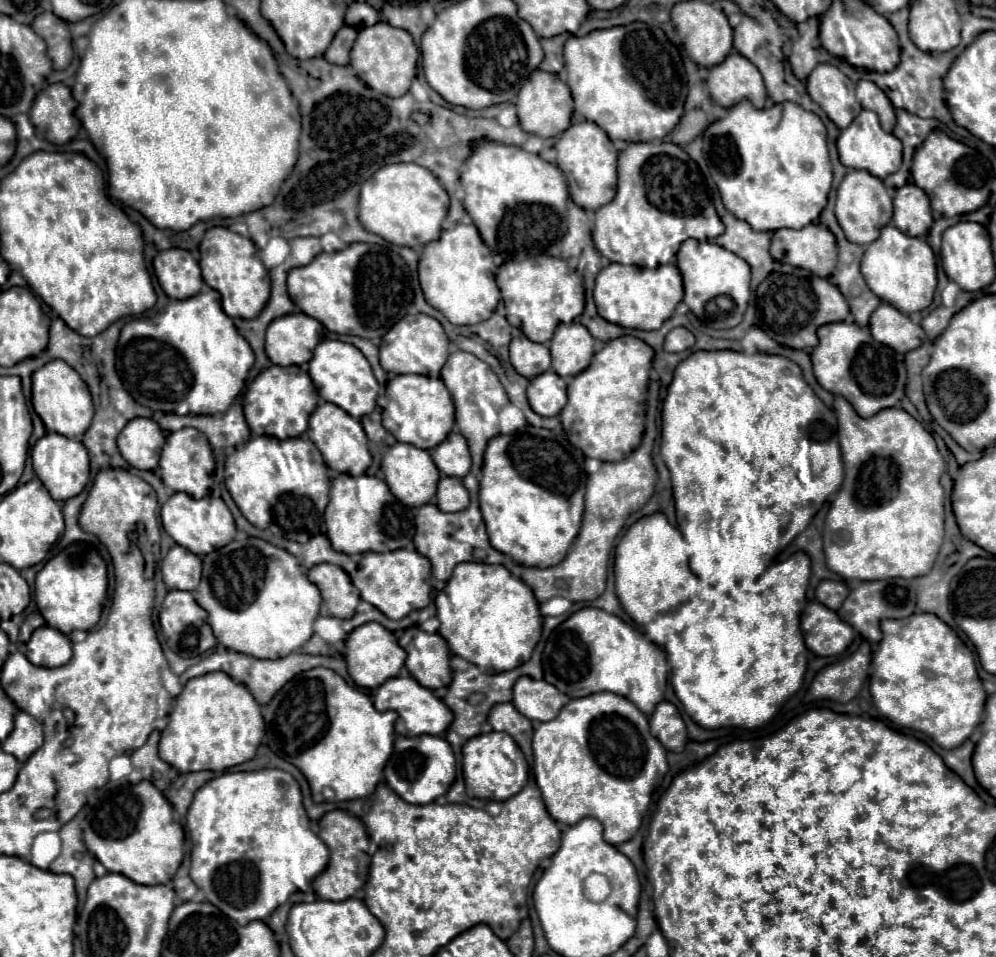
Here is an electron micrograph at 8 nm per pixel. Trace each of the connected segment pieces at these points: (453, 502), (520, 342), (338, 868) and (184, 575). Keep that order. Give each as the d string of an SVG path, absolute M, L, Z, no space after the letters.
M441 476L439 486L437 486L437 496L435 504L443 512L459 512L469 506L469 492L465 490L463 482L459 478L449 478Z
M515 336L511 340L509 354L513 368L525 378L535 378L551 366L549 348L545 344L531 342L527 336Z
M343 810L327 812L319 820L319 826L321 826L319 836L327 844L327 848L331 852L331 860L329 860L329 866L313 882L315 894L323 900L335 900L335 902L347 900L365 884L367 866L370 866L371 856L365 852L365 848L369 848L369 838L367 838L365 826L357 816L347 814Z
M173 546L161 562L161 572L169 590L191 592L201 580L201 560L183 546Z

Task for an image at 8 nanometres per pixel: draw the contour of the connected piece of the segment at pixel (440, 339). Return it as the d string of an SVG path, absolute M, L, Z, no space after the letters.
M415 314L401 318L385 336L379 346L379 358L385 372L391 374L423 374L429 378L439 378L441 366L445 364L449 354L449 340L441 328L441 324L427 316Z

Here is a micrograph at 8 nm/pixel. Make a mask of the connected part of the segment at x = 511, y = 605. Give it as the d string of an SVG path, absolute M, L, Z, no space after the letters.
M483 562L457 564L451 580L437 594L435 606L437 606L437 618L441 622L439 634L449 642L451 652L483 668L489 674L513 670L521 662L527 662L531 658L535 644L541 638L543 616L539 614L539 604L533 598L533 592L529 590L529 586L525 586L525 582L521 582L519 578L513 578L509 570L503 566L493 566L493 564L483 564Z

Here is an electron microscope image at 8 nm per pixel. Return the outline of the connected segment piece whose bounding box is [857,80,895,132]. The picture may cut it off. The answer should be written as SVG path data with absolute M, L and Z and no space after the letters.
M859 80L857 84L857 98L865 110L873 110L885 132L891 132L895 126L895 108L885 96L885 92L871 80Z

